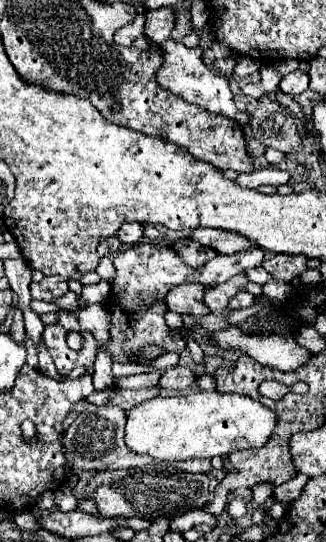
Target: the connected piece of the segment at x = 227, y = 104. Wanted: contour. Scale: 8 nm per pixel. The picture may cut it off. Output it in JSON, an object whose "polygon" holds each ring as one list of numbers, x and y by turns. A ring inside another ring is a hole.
{"polygon":[[170,39,170,41,164,41,164,43,162,43,162,51,164,51,164,63,162,63,162,67,160,67,158,75,156,75,156,81,160,83,162,89,176,93,176,95,180,95,184,101,194,103,194,105,198,105,198,107,202,107,202,109,206,109,206,111,210,109,212,113,232,117,232,119,238,121,242,127,250,125,250,119,252,119,252,117,250,117,246,111,238,111,236,105,234,105,234,101,232,101,230,81,228,81,224,75,220,75,220,73,216,73,216,71,212,71,212,69,208,69,208,67,204,65,204,61,202,61,204,47,202,47,202,45,198,45,198,47,194,47,194,49,188,49,188,47,184,47,180,41]]}

